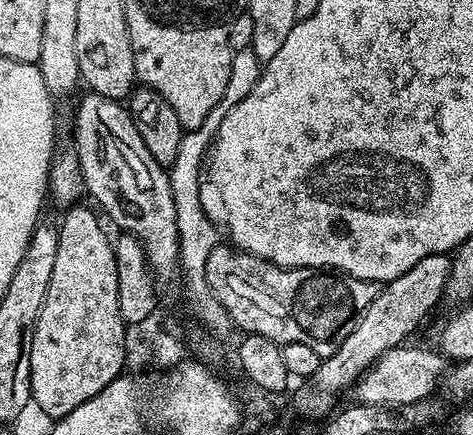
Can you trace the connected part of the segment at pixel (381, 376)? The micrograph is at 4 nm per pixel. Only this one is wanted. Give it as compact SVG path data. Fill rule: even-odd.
M401 345L382 353L378 361L356 380L354 384L355 402L366 405L410 405L414 401L422 401L437 390L446 370L445 356L439 350L428 347L412 347Z

